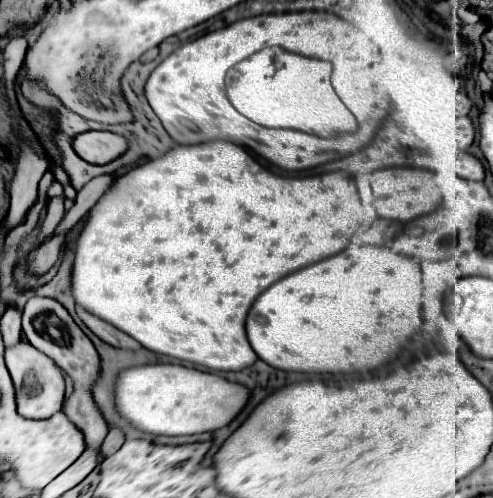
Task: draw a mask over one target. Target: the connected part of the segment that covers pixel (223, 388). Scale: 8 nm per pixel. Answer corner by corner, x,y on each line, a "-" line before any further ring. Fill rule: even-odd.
139,365
121,371
115,379
115,407
137,431
151,435
193,435
215,431
235,419
245,407
249,391
243,385
183,365

